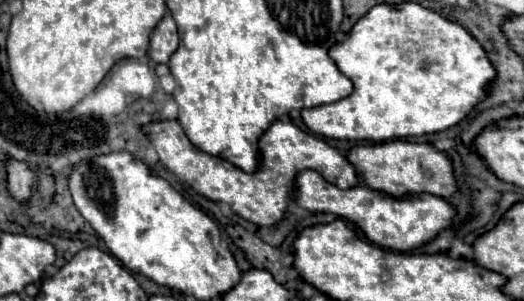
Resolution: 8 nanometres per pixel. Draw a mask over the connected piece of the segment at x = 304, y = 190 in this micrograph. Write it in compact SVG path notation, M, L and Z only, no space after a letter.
M304 171L298 175L294 201L308 211L334 213L354 223L372 243L388 247L392 251L412 251L430 243L440 231L448 229L456 217L456 209L442 197L422 193L422 197L410 195L398 199L364 185L342 191L336 185L322 179L318 171Z

